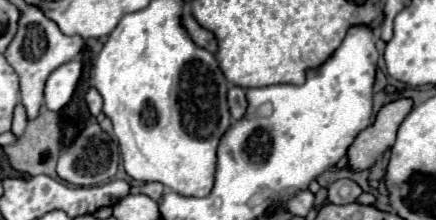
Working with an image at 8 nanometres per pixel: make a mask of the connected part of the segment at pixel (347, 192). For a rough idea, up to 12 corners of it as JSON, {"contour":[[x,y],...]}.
{"contour":[[353,180],[329,186],[333,204],[355,202],[363,190]]}

